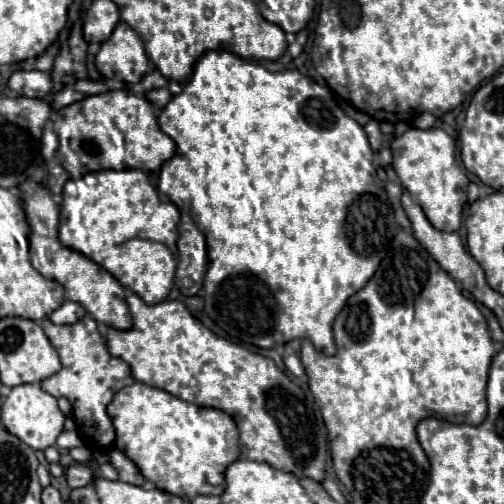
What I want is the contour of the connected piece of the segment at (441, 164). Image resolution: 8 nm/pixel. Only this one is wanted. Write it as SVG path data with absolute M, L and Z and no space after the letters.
M408 129L404 135L392 141L392 169L396 171L402 187L410 193L414 203L418 203L430 223L440 231L458 231L462 207L466 203L468 177L456 161L456 143L442 129Z

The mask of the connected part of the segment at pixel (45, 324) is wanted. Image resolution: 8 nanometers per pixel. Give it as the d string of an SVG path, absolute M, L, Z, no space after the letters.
M84 317L74 325L54 325L50 319L42 321L42 329L54 349L60 355L62 369L52 377L46 377L40 387L48 391L52 397L66 397L72 403L72 415L76 421L76 429L90 449L106 449L114 443L114 427L106 413L106 405L112 401L114 393L122 387L135 382L128 363L116 359L106 349L106 339L102 331L98 331L98 323L92 317Z

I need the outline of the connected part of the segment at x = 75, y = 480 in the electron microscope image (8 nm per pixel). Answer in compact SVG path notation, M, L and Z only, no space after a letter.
M76 463L76 465L66 467L66 469L64 469L64 475L66 475L68 485L70 485L72 489L76 489L76 487L84 487L84 485L88 485L88 483L92 481L92 475L94 475L94 473L92 473L90 467Z

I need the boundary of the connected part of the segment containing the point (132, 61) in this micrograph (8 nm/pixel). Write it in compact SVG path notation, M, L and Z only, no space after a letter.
M118 23L106 43L102 43L96 55L96 69L106 79L118 79L122 83L140 83L150 67L148 55L140 35L126 23Z

